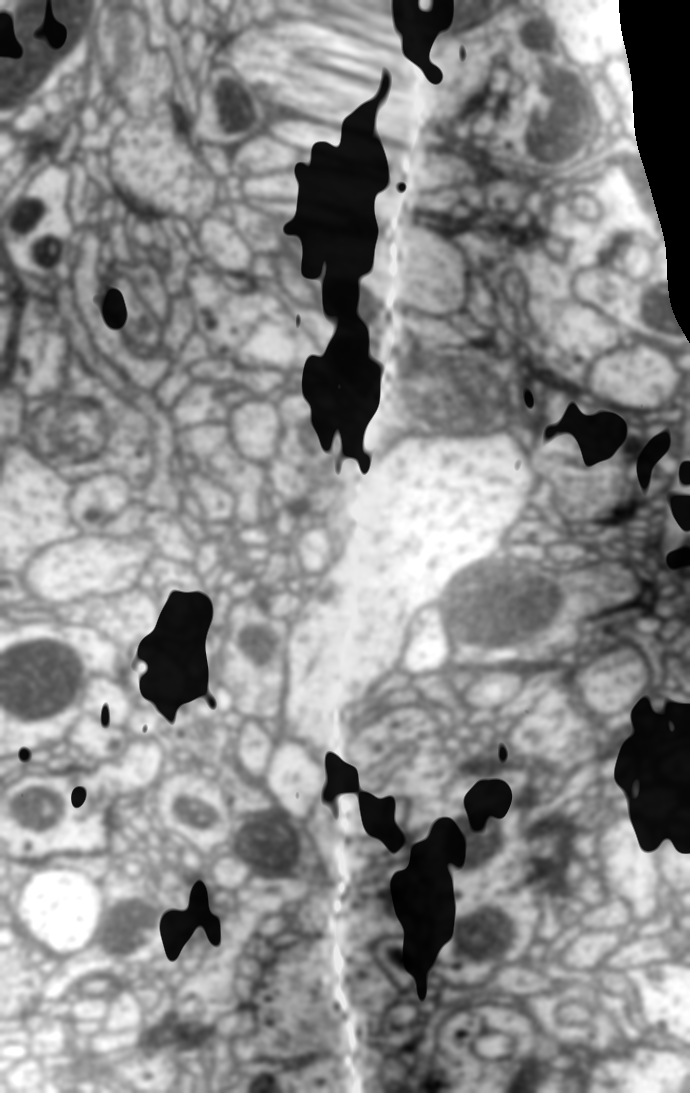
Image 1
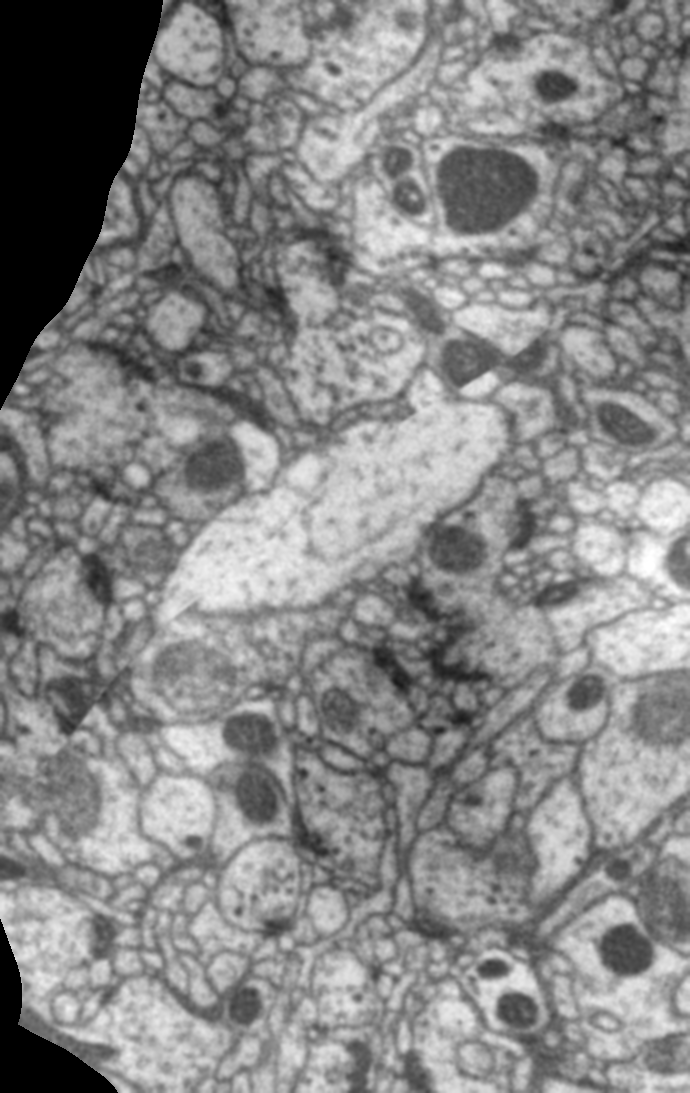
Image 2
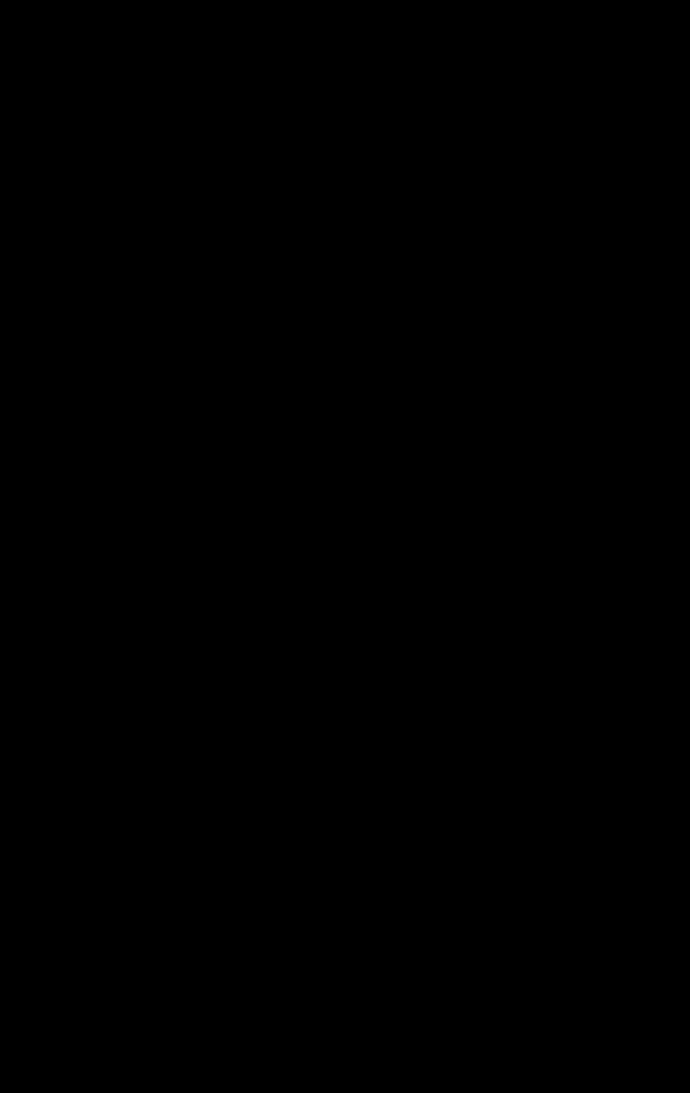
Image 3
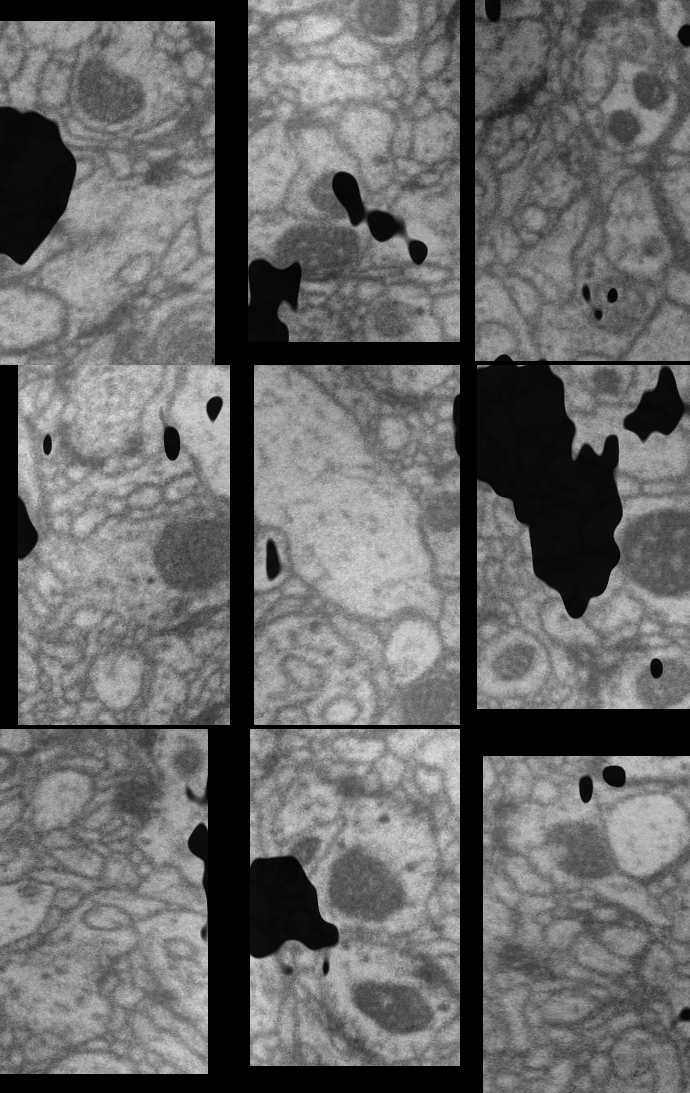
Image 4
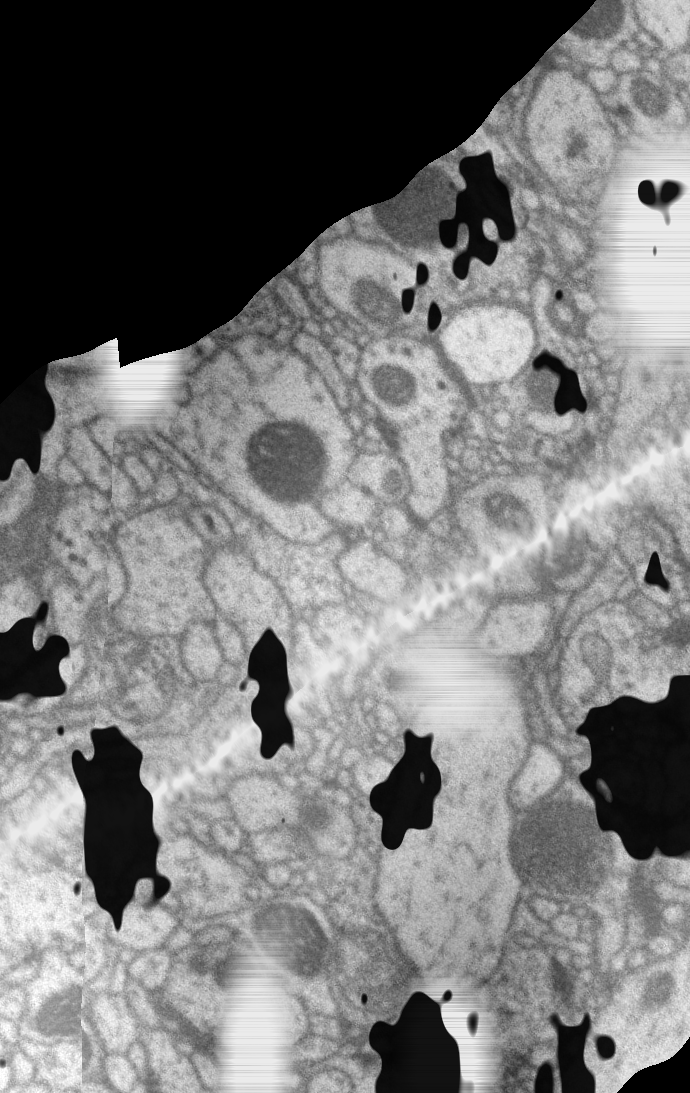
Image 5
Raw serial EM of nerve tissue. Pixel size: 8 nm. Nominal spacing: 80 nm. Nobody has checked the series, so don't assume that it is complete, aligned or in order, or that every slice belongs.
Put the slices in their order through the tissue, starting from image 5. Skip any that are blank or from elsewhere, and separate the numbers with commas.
5, 1, 4, 2

